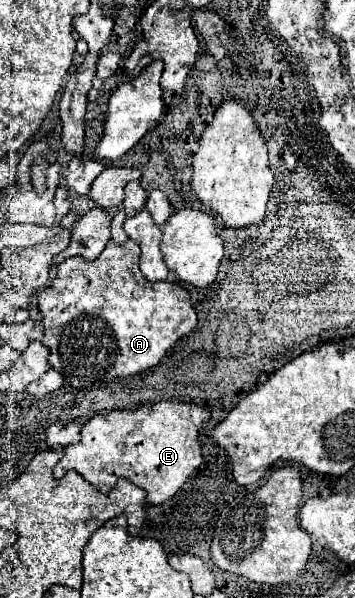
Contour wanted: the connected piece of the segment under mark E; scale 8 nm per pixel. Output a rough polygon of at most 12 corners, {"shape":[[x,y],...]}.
{"shape":[[208,408],[98,414],[54,468],[164,504],[202,464]]}

